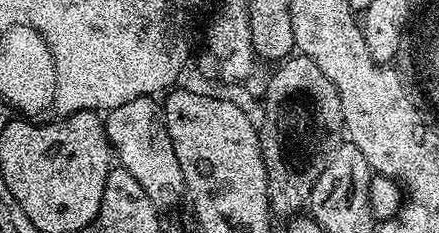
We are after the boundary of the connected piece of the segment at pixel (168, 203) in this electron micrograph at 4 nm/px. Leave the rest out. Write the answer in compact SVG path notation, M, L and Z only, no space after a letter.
M154 96L138 97L129 99L129 103L121 103L121 107L112 109L106 114L105 124L107 138L111 141L111 148L118 164L125 171L129 171L129 175L133 175L137 183L141 183L145 195L149 195L156 209L166 211L173 208L179 200L184 200L185 186L181 175L181 163L177 163L177 151L173 151L173 139L169 139L169 131L163 121L163 110Z

